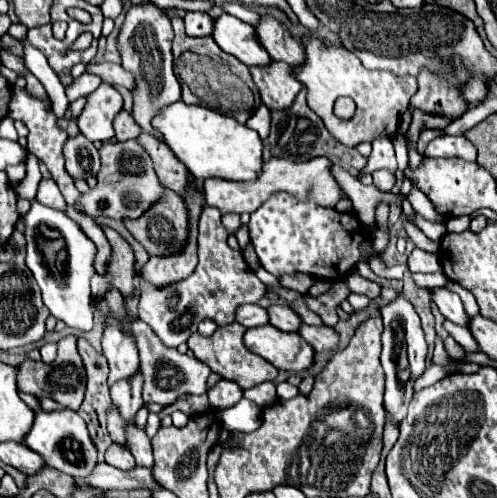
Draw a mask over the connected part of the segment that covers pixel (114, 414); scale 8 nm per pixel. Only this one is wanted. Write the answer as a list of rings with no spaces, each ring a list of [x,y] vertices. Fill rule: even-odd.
[[[110,407],[110,413],[108,413],[108,431],[110,431],[112,441],[116,441],[120,445],[126,445],[126,435],[124,435],[124,429],[122,429],[122,419],[118,417],[118,411],[114,407]]]

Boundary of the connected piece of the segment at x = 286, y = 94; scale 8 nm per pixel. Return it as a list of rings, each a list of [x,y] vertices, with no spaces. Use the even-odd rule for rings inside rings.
[[[274,61],[266,69],[252,67],[250,73],[260,91],[262,103],[270,107],[270,111],[288,109],[302,89],[302,83],[292,75],[292,69],[280,61]]]

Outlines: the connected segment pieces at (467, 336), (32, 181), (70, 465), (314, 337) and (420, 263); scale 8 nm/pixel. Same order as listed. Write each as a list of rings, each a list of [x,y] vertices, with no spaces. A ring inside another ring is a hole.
[[[444,319],[444,329],[446,329],[446,331],[450,333],[450,337],[454,337],[466,351],[470,351],[470,353],[478,351],[478,345],[476,345],[476,341],[474,341],[474,337],[472,337],[472,333],[470,333],[468,329],[462,329],[462,327],[454,325],[454,323],[448,321],[448,319]]]
[[[28,153],[26,161],[27,175],[20,185],[15,188],[18,198],[32,200],[36,197],[38,185],[42,180],[42,175],[39,169],[39,160],[37,157]]]
[[[70,409],[38,413],[24,443],[32,451],[40,453],[48,467],[54,467],[54,469],[68,473],[72,477],[88,477],[98,463],[98,451],[96,451],[96,445],[88,433],[84,419],[76,411],[70,411]]]
[[[302,325],[298,331],[318,353],[320,351],[336,351],[340,343],[340,335],[334,331],[334,327],[312,327],[312,325]]]
[[[414,249],[408,257],[408,267],[412,273],[438,273],[442,271],[442,265],[440,265],[440,259],[438,255],[434,253],[428,253],[428,251],[422,251],[422,249]]]

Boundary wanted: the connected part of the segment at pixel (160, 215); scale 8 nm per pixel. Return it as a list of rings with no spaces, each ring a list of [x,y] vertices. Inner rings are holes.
[[[166,189],[164,197],[152,203],[142,217],[126,219],[124,225],[150,255],[176,253],[182,247],[182,241],[186,241],[186,205],[182,205],[178,193]]]

